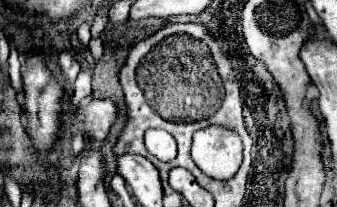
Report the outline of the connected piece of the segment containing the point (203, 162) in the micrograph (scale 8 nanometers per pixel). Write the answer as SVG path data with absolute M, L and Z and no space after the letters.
M210 125L194 133L192 159L212 179L232 179L242 165L242 139L228 127Z

